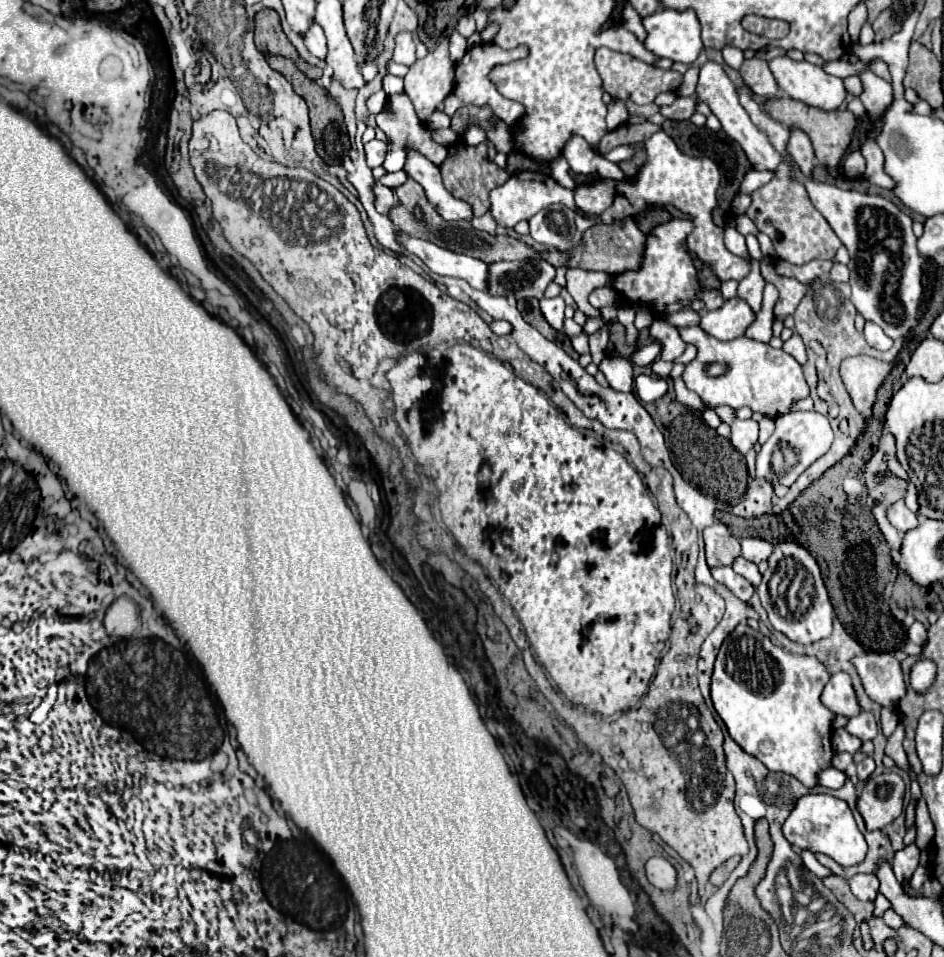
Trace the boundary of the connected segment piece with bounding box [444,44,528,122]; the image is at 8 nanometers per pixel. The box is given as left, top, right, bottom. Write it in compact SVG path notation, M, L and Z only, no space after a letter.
M476 44L472 48L466 50L466 54L456 62L456 80L454 80L454 88L450 92L450 96L444 100L444 112L452 118L454 112L462 106L490 106L494 110L494 114L504 120L504 122L514 122L524 114L524 106L518 102L512 102L508 98L504 98L496 86L488 80L488 72L492 70L492 66L496 64L506 64L518 58L524 58L528 54L528 48L516 48L512 52L504 52L500 50L496 44Z

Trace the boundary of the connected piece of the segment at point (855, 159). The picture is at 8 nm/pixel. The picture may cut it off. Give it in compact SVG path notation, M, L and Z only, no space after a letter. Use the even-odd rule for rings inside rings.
M860 150L850 152L850 154L846 156L842 168L844 168L844 174L846 174L848 178L858 178L858 176L862 176L864 170L866 170L866 160L864 160L862 152L860 152Z

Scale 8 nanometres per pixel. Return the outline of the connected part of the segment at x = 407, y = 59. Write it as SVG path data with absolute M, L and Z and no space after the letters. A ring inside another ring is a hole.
M402 30L402 32L398 32L398 34L396 34L394 62L410 66L414 60L416 60L416 54L414 54L414 38L412 38L412 32Z

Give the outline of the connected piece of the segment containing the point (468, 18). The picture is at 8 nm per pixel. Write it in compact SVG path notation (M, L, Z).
M471 13L464 15L459 20L459 29L456 29L464 37L471 36L476 31L476 22Z

